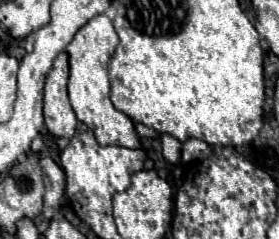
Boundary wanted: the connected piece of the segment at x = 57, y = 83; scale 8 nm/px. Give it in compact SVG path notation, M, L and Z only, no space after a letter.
M62 51L54 61L52 71L48 73L44 87L44 123L54 137L66 137L66 139L74 135L78 123L66 91L68 71L70 71L68 53Z

